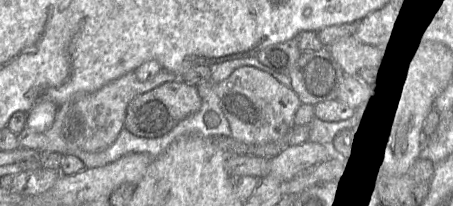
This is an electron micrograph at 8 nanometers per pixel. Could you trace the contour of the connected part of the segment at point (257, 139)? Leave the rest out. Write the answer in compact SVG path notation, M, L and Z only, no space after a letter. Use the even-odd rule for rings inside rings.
M242 66L235 69L224 81L218 84L213 85L210 82L205 82L195 86L195 88L200 98L213 94L229 123L231 137L249 145L262 145L285 139L287 133L294 126L294 117L301 105L298 95L292 88L286 87L270 74L252 66Z

